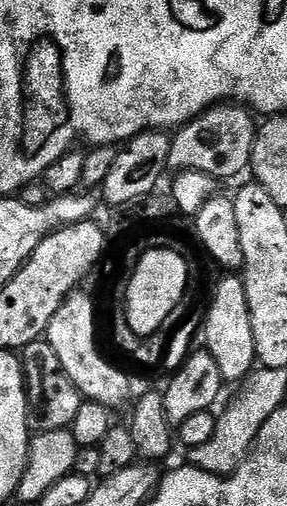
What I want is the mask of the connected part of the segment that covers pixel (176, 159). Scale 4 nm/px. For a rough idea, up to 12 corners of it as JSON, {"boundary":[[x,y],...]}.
{"boundary":[[212,106],[171,139],[170,169],[235,178],[256,115]]}

